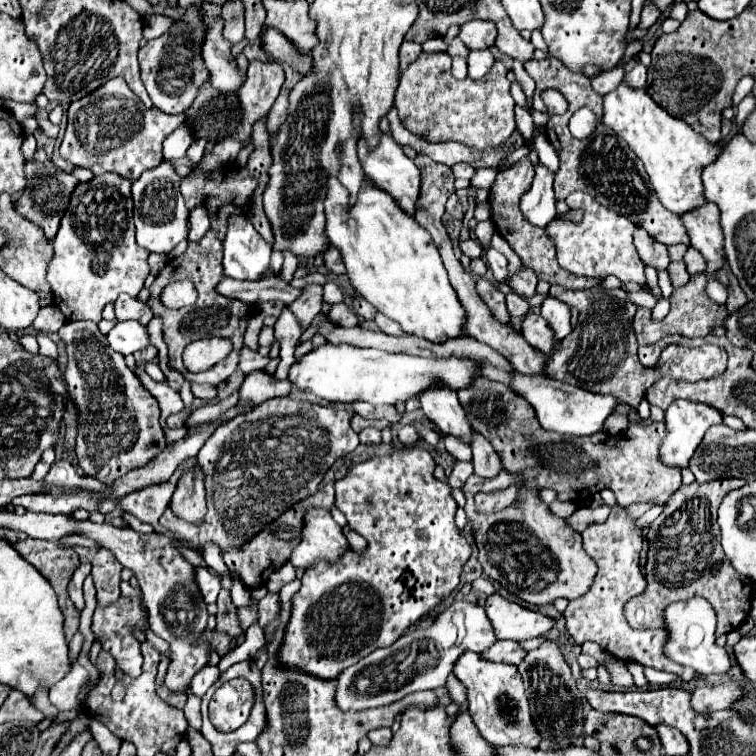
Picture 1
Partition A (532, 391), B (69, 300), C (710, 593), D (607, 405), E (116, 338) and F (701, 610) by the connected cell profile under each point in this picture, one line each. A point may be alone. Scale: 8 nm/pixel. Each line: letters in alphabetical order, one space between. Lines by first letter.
A D
B
C
E
F

